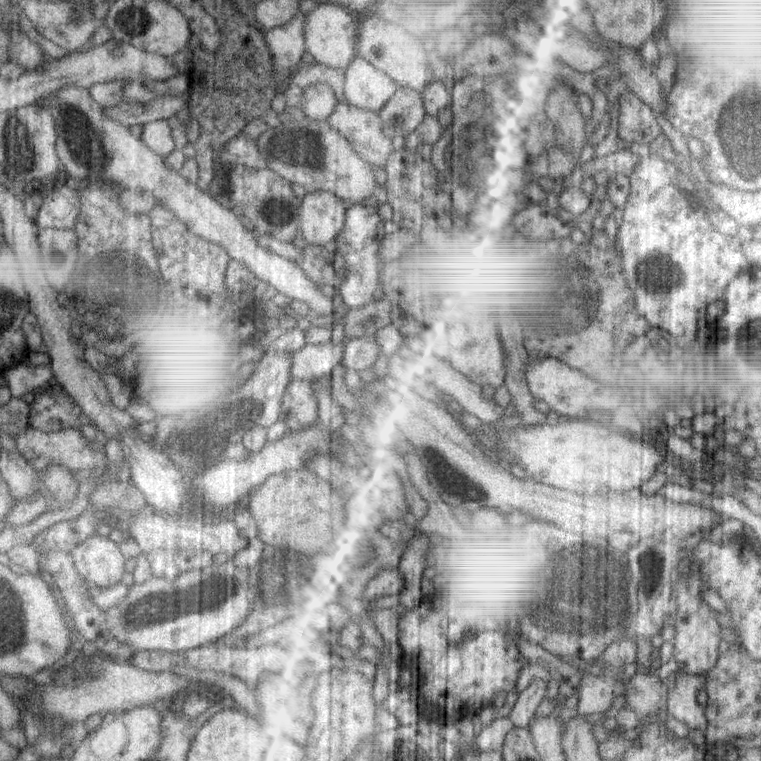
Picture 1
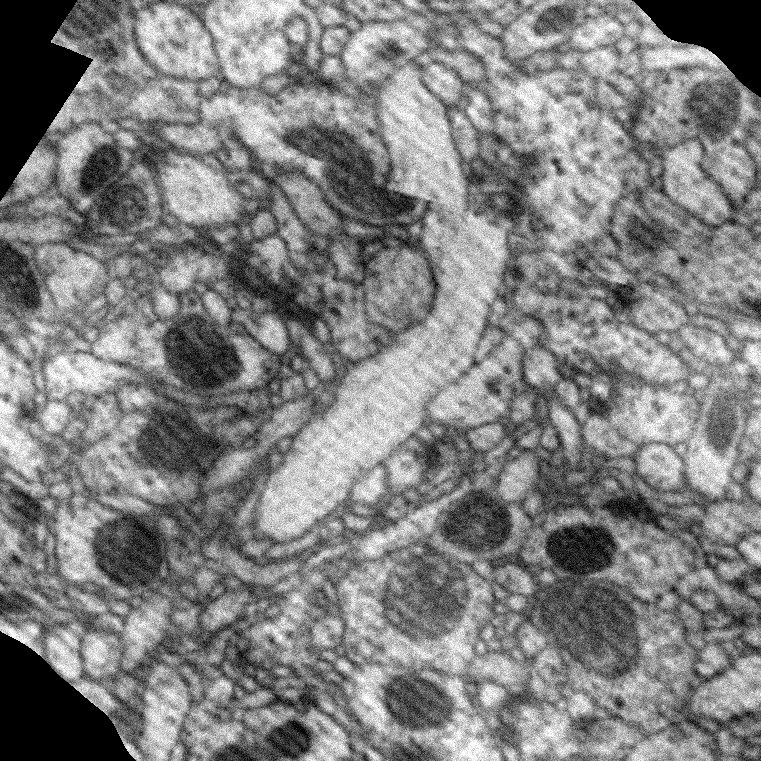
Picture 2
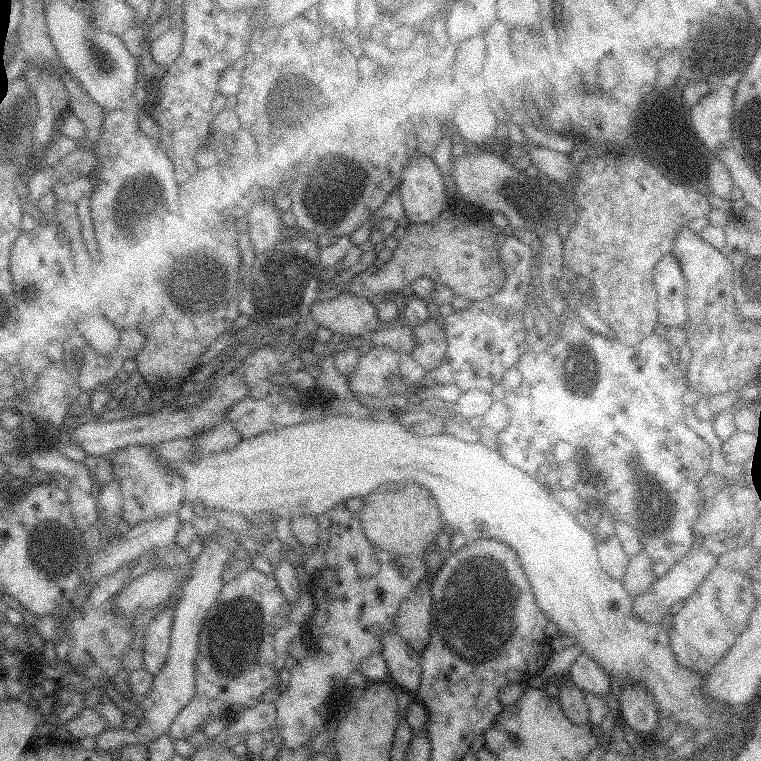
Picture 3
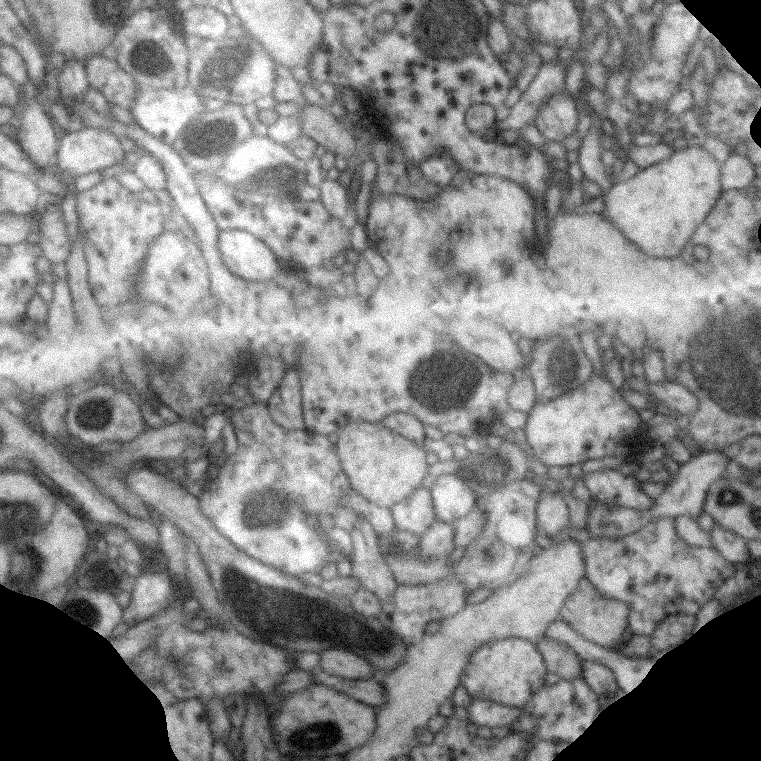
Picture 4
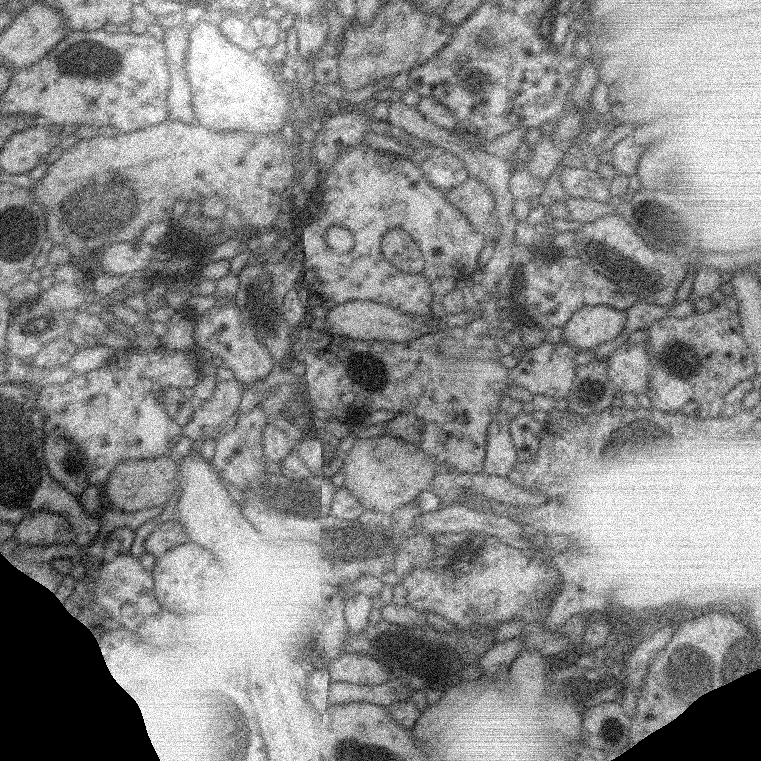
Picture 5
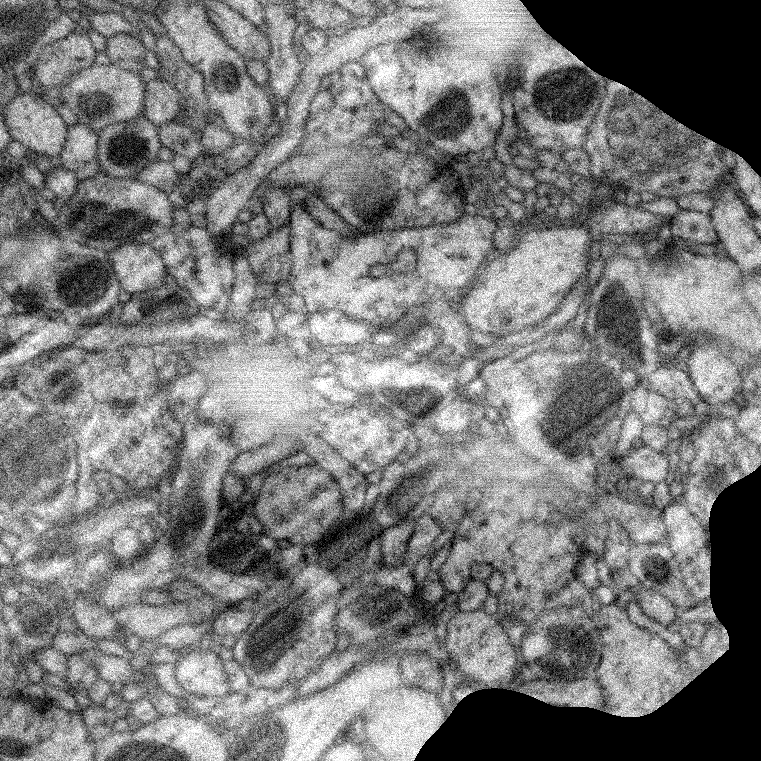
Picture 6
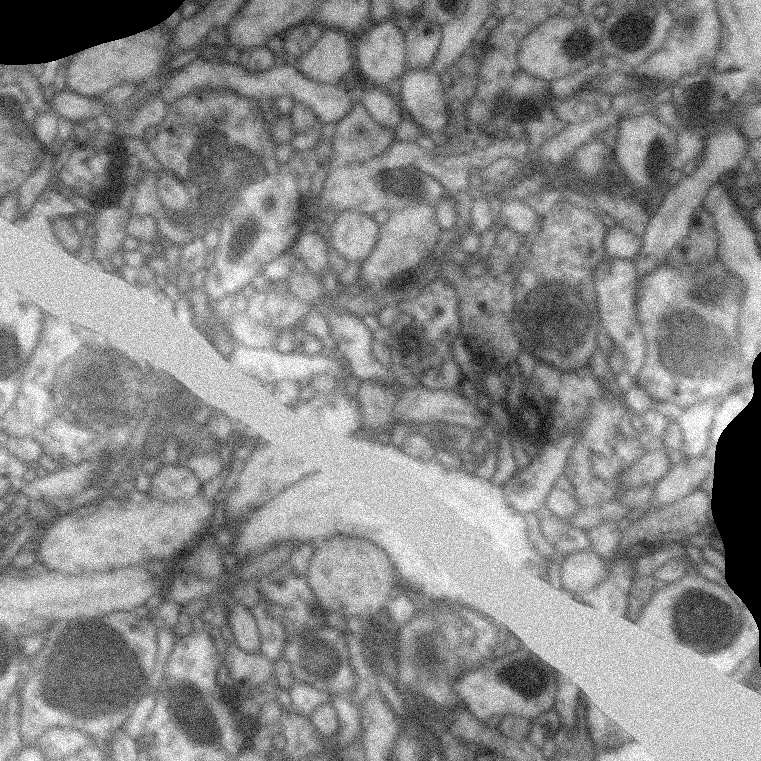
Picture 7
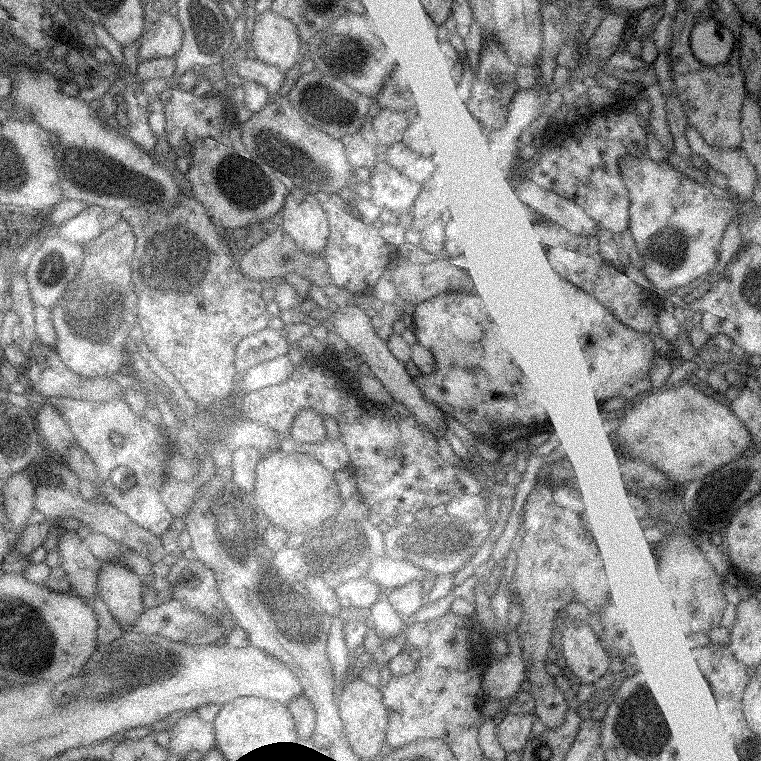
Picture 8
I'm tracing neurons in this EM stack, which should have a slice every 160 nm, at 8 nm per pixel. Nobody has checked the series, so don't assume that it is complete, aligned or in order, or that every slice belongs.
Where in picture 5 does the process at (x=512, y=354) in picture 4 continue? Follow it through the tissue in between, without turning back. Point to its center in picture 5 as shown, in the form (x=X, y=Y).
(x=368, y=320)

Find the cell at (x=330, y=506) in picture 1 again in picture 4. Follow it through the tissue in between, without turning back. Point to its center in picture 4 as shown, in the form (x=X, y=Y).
(x=381, y=466)

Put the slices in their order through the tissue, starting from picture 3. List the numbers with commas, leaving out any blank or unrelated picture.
3, 2, 7, 1, 6, 8, 5, 4

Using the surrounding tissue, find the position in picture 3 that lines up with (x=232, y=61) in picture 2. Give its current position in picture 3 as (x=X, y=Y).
(x=508, y=743)

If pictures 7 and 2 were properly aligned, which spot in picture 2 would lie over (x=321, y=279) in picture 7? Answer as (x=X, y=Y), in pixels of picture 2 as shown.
(x=593, y=469)

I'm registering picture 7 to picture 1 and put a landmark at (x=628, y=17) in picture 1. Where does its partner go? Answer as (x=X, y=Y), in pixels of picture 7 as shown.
(x=81, y=72)

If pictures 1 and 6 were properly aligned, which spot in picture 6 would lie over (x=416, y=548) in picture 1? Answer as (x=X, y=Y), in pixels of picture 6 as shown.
(x=433, y=476)

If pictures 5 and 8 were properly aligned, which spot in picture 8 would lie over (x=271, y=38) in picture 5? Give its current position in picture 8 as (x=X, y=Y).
(x=732, y=375)

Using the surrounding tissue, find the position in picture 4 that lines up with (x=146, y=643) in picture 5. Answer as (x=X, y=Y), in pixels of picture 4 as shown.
(x=527, y=753)

